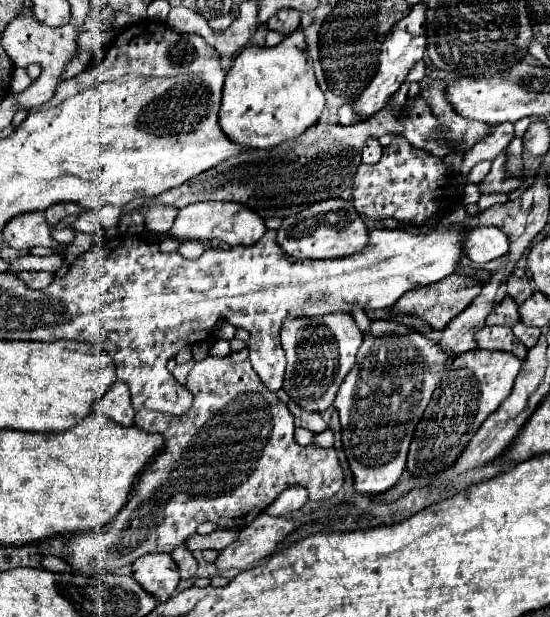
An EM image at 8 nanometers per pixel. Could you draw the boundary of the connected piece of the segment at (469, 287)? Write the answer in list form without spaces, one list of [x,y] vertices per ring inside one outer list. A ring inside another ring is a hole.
[[[450,274],[450,276],[442,278],[440,282],[406,292],[406,314],[424,320],[434,330],[442,330],[452,318],[456,318],[462,310],[466,310],[470,306],[470,302],[480,294],[480,290],[482,290],[482,284],[472,280],[470,276]]]

